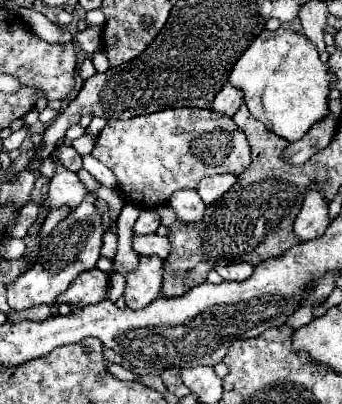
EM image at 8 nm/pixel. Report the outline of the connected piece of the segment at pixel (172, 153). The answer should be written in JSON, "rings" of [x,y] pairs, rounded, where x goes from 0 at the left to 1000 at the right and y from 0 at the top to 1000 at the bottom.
{"rings":[[[477,270],[447,285],[389,290],[371,300],[319,300],[301,324],[284,339],[284,354],[266,374],[278,394],[307,403],[342,438],[342,468],[354,488],[371,502],[401,507],[406,517],[447,517],[453,507],[471,512],[494,502],[494,488],[506,488],[523,468],[576,468],[576,453],[594,438],[646,433],[646,428],[681,428],[705,433],[728,403],[734,403],[734,364],[705,319],[681,304],[675,290],[640,285],[617,270]]]}

